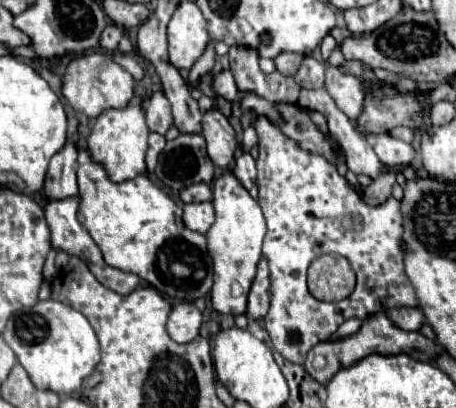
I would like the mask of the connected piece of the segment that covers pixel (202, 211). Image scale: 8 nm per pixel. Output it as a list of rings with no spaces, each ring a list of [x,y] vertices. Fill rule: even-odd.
[[[210,201],[206,203],[190,203],[190,205],[184,205],[184,215],[182,215],[184,223],[192,229],[192,231],[198,231],[198,233],[206,233],[212,223],[214,223],[214,205]]]

